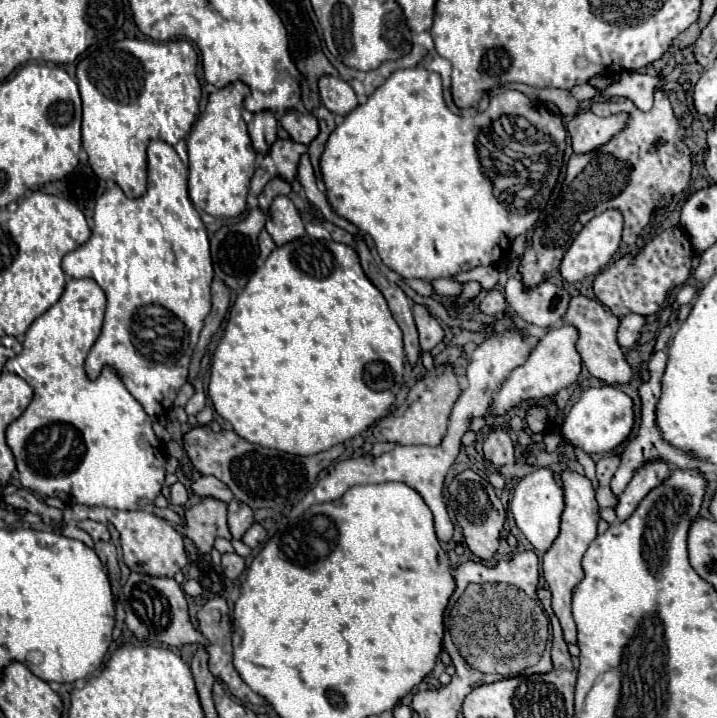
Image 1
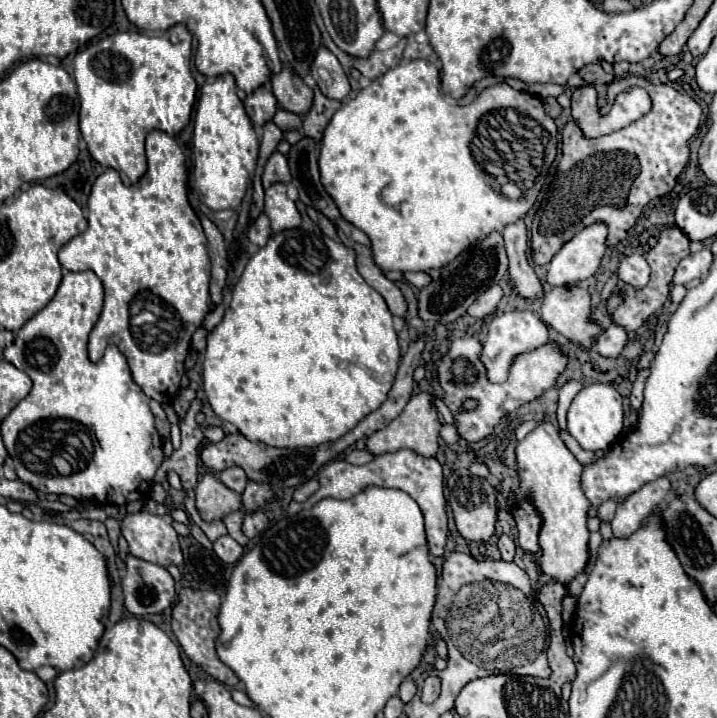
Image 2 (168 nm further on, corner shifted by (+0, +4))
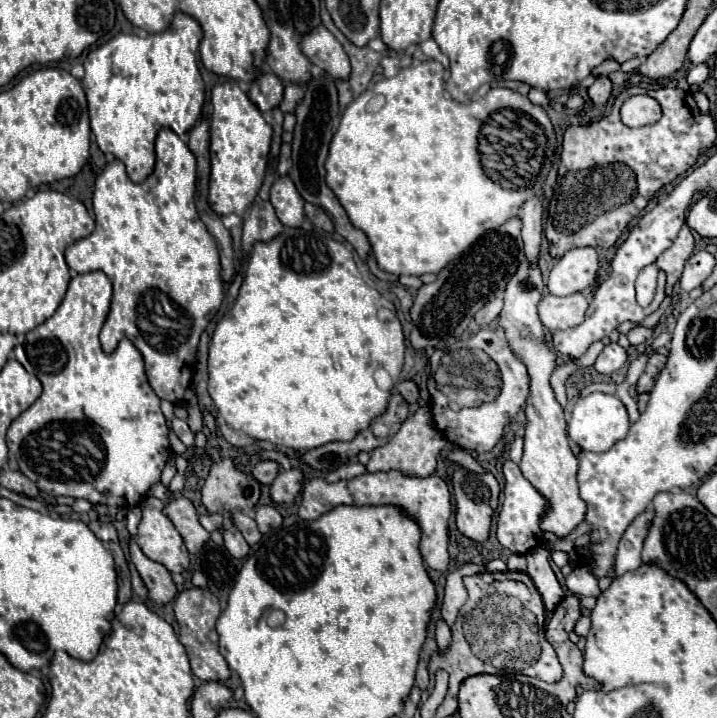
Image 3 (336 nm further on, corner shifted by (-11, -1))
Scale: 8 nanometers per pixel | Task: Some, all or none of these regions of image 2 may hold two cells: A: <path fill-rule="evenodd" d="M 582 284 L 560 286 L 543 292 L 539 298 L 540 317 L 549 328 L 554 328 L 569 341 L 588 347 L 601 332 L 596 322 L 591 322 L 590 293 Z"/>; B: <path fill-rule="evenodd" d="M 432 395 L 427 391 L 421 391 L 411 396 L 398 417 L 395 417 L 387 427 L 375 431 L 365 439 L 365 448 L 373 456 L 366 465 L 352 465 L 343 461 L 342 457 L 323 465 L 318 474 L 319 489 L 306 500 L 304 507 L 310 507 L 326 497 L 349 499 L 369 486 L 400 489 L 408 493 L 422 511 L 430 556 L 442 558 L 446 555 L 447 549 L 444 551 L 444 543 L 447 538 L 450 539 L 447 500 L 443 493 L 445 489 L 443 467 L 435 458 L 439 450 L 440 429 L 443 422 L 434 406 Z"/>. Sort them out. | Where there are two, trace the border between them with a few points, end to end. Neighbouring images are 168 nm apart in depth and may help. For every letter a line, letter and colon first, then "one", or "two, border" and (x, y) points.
A: one
B: two, border (373, 457), (380, 453), (393, 452), (400, 448), (410, 448), (423, 456), (434, 457)

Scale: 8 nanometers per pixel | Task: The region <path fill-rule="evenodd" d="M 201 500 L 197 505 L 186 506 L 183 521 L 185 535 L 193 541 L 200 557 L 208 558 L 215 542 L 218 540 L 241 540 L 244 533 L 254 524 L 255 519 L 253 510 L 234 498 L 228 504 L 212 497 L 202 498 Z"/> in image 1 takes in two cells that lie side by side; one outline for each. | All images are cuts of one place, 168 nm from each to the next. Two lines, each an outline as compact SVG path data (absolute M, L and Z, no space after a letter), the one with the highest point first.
M207 497L202 498L197 505L186 506L183 518L185 535L193 541L201 558L208 558L218 540L231 541L233 538L227 525L227 504L219 499Z
M234 498L227 504L227 525L233 539L241 540L254 520L254 512L248 505Z

